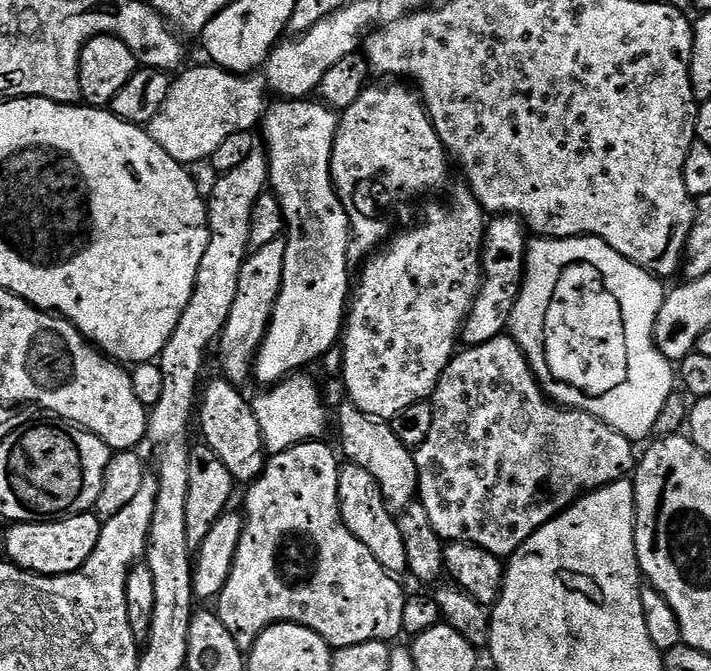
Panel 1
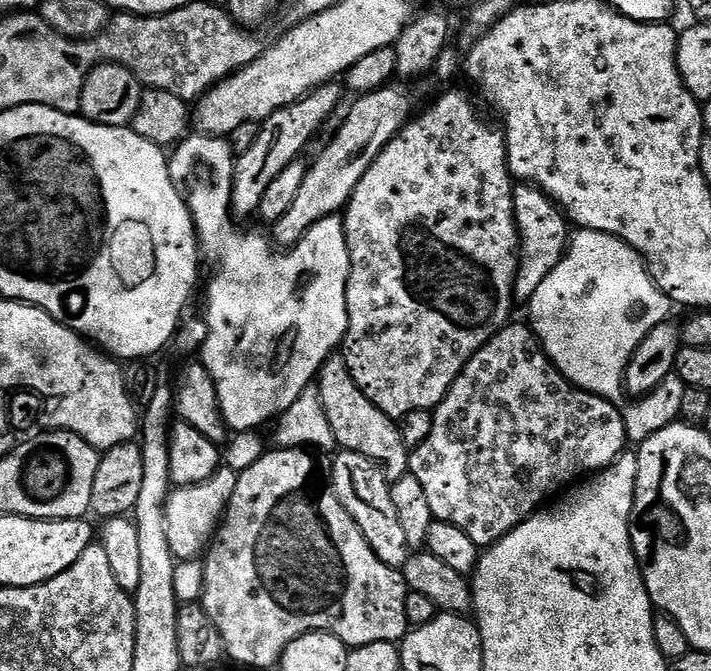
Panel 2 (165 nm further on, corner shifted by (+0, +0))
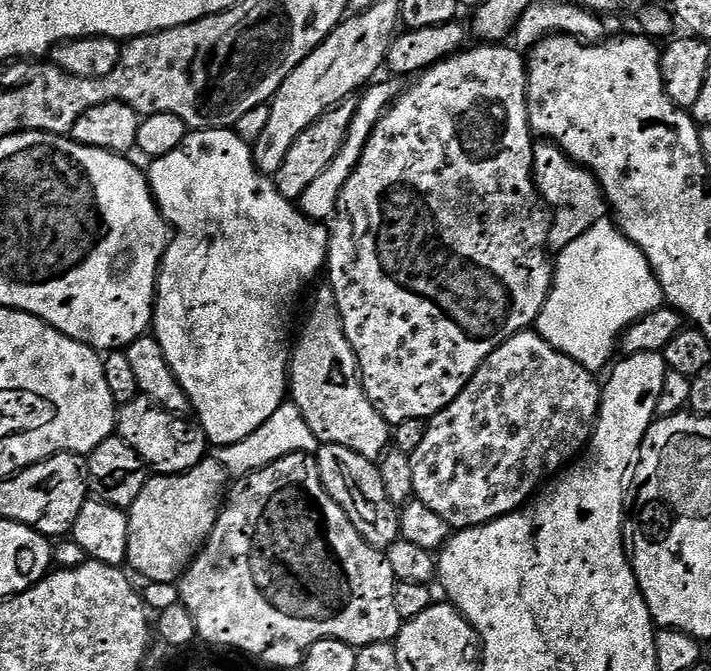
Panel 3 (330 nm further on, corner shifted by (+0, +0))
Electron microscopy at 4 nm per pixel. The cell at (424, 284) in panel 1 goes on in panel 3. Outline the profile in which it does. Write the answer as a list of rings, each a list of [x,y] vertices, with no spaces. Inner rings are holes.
[[[512,46],[476,47],[480,48],[469,47],[432,68],[427,68],[409,83],[413,83],[409,88],[407,85],[401,91],[395,104],[388,109],[378,126],[374,126],[366,142],[366,150],[338,198],[336,214],[330,224],[327,283],[336,296],[336,309],[340,311],[344,333],[356,355],[364,393],[376,407],[378,414],[382,414],[382,418],[392,426],[407,420],[427,422],[446,410],[446,406],[450,406],[450,402],[454,402],[454,398],[462,394],[482,362],[486,362],[486,358],[490,358],[490,354],[494,354],[494,350],[498,350],[502,342],[535,325],[546,298],[552,292],[554,260],[548,247],[550,213],[536,191],[536,180],[532,176],[534,133],[528,125],[526,60]]]

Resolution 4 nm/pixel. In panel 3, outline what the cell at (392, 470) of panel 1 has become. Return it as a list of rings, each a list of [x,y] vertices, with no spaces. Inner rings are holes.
[[[331,287],[324,289],[316,296],[316,305],[308,316],[308,325],[300,336],[300,341],[295,341],[290,352],[290,400],[302,410],[306,418],[306,426],[314,430],[321,445],[337,444],[346,446],[346,450],[354,450],[362,454],[362,458],[373,462],[379,461],[390,448],[390,425],[388,421],[378,414],[378,410],[368,400],[364,393],[364,385],[360,382],[360,367],[356,365],[356,355],[344,333],[340,321],[340,311],[336,309],[336,296]]]

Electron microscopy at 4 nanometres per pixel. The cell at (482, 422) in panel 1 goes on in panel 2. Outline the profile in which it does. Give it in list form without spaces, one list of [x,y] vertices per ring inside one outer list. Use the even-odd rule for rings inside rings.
[[[512,322],[498,334],[494,334],[490,338],[490,342],[486,342],[486,346],[482,346],[473,354],[467,366],[460,371],[460,377],[450,386],[444,401],[434,409],[430,438],[426,438],[426,442],[422,442],[422,446],[411,449],[408,458],[410,475],[418,478],[418,482],[422,482],[422,490],[426,490],[426,502],[430,502],[430,510],[435,519],[450,522],[454,526],[458,526],[458,530],[466,530],[466,534],[470,534],[470,538],[474,538],[474,542],[481,550],[487,550],[505,536],[509,536],[523,520],[527,520],[533,512],[537,511],[545,502],[551,501],[561,490],[575,485],[581,478],[591,477],[604,468],[608,468],[623,454],[630,444],[628,425],[625,413],[620,413],[616,407],[617,405],[613,401],[595,396],[593,392],[582,392],[575,384],[571,384],[548,359],[548,355],[540,347],[540,341],[536,339],[536,334],[531,327],[527,323],[515,324]]]

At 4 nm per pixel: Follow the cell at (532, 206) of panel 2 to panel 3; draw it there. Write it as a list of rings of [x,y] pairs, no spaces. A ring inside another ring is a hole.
[[[537,139],[533,143],[532,153],[532,176],[536,180],[536,191],[550,213],[548,247],[553,253],[558,254],[563,248],[570,246],[570,242],[582,238],[595,224],[601,223],[607,217],[604,215],[609,215],[610,209],[593,172],[589,172],[580,164],[575,164],[552,141]]]

